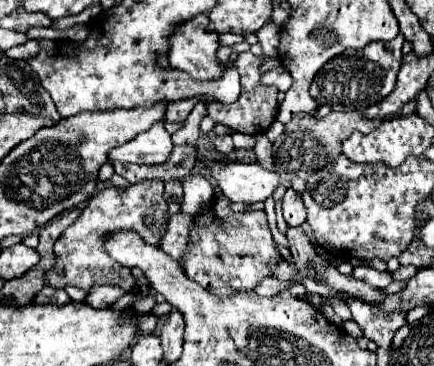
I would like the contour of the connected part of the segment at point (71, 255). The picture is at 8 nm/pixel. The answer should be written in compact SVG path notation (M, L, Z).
M143 180L139 184L129 184L127 188L105 188L103 192L99 192L97 196L93 196L85 210L81 212L81 216L75 220L73 226L69 226L61 236L59 240L55 242L55 264L47 270L45 274L45 284L53 286L53 288L65 288L65 286L81 286L83 290L89 292L89 288L93 284L115 284L123 290L133 290L135 288L135 278L131 276L131 272L125 268L125 266L119 266L117 262L111 260L111 256L105 252L103 248L103 238L105 234L113 232L113 230L119 230L119 228L131 228L131 230L137 230L137 234L149 242L149 244L155 244L159 246L159 238L163 236L163 230L165 230L165 220L167 216L167 202L163 198L163 182L161 180Z

